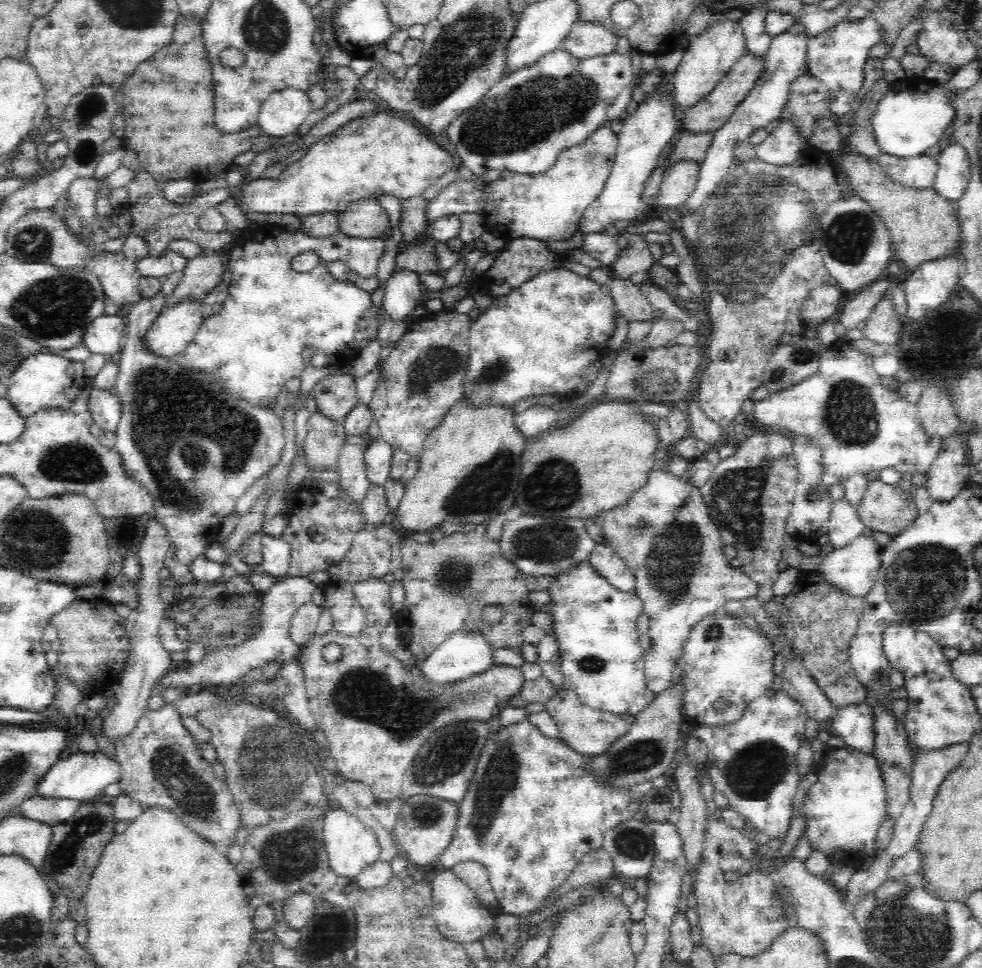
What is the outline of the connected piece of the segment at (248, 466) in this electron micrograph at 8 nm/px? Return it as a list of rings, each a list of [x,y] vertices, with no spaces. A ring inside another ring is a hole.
[[[160,290],[158,294],[152,296],[140,297],[131,309],[128,315],[128,342],[122,349],[121,360],[118,362],[119,373],[115,382],[115,388],[111,391],[120,400],[122,416],[117,426],[116,433],[116,446],[115,450],[120,455],[121,467],[127,478],[131,482],[135,482],[137,486],[142,486],[142,489],[150,495],[152,499],[153,507],[151,510],[151,517],[155,520],[156,524],[159,524],[166,531],[167,539],[170,541],[168,552],[165,554],[164,566],[168,567],[174,580],[177,584],[187,584],[194,582],[189,573],[189,568],[192,562],[198,557],[203,556],[204,547],[208,540],[214,538],[214,534],[218,533],[220,526],[228,514],[236,512],[236,506],[238,506],[238,500],[260,480],[260,478],[266,478],[280,462],[280,454],[284,450],[284,444],[286,444],[286,430],[284,430],[284,424],[280,417],[276,416],[274,412],[270,412],[263,407],[251,406],[231,398],[231,396],[218,396],[218,392],[214,392],[214,388],[206,388],[206,384],[202,384],[202,376],[198,376],[196,372],[184,372],[177,364],[174,364],[174,360],[156,359],[152,355],[146,355],[144,349],[142,349],[142,335],[146,332],[146,329],[154,322],[154,319],[162,312],[165,307],[166,294]]]

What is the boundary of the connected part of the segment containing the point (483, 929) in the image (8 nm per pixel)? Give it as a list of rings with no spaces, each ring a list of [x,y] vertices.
[[[437,869],[432,886],[432,916],[436,923],[436,928],[448,940],[459,942],[460,944],[470,944],[470,942],[475,940],[482,940],[489,932],[494,934],[496,930],[494,923],[495,914],[481,904],[470,888],[452,874],[451,869]]]

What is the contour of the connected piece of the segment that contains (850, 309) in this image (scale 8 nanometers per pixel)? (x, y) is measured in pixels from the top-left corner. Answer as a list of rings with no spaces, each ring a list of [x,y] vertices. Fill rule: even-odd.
[[[879,280],[868,286],[866,290],[858,292],[852,300],[845,302],[844,309],[840,312],[839,322],[849,330],[856,327],[860,321],[866,321],[880,295],[890,289],[891,286]]]

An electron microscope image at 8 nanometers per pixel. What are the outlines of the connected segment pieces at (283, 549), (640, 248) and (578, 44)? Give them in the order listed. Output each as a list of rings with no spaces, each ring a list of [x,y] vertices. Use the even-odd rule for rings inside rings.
[[[264,534],[261,538],[263,544],[261,573],[272,576],[277,580],[287,576],[291,559],[291,548],[283,538],[274,538]]]
[[[638,237],[630,240],[629,245],[621,250],[618,257],[610,265],[610,275],[616,278],[629,279],[639,271],[648,273],[653,264],[650,250]]]
[[[578,22],[563,40],[561,48],[576,60],[588,60],[615,52],[617,37],[602,25]]]

